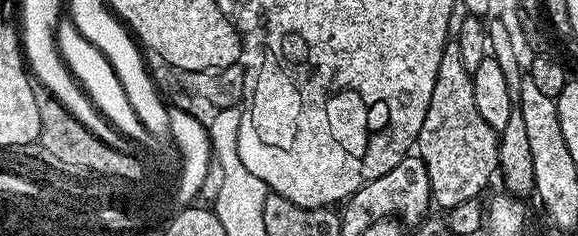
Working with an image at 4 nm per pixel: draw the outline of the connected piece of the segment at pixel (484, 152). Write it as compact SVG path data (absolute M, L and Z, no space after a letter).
M454 40L444 45L439 69L435 74L434 90L420 137L415 147L430 178L432 204L447 210L462 202L477 199L480 191L497 175L499 169L498 134L478 114L474 106L474 86L471 73L462 66L458 44Z

